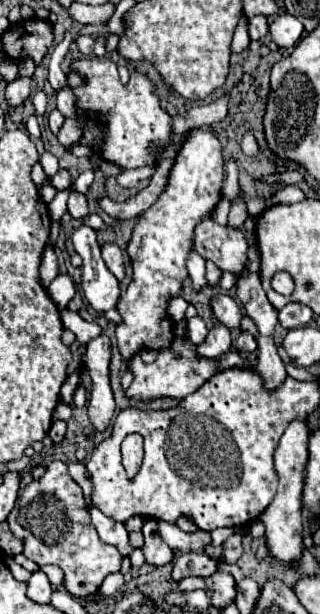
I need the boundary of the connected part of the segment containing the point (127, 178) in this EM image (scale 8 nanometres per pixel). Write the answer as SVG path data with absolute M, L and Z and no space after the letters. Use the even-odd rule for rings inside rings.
M154 162L154 166L144 166L144 168L126 170L116 177L116 181L123 188L131 188L136 186L140 180L150 178L156 168L158 168L158 164Z

